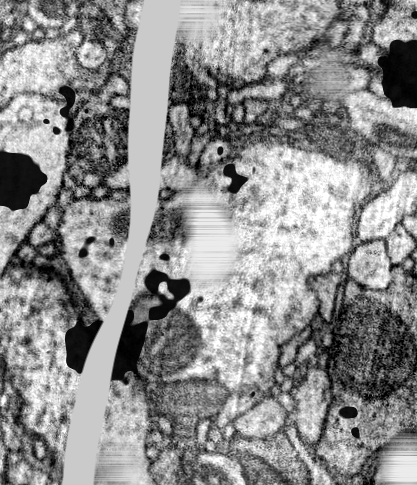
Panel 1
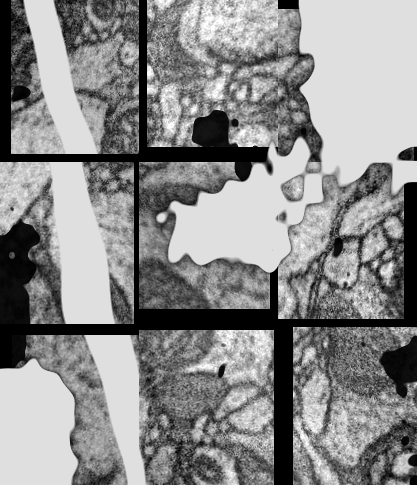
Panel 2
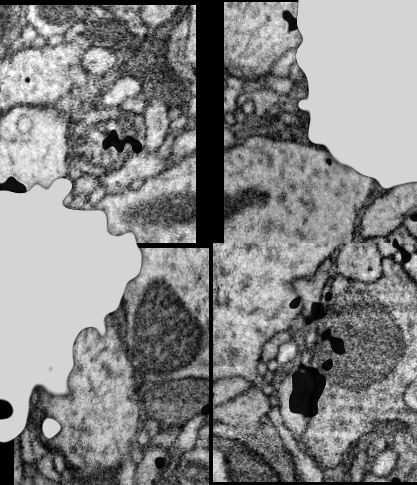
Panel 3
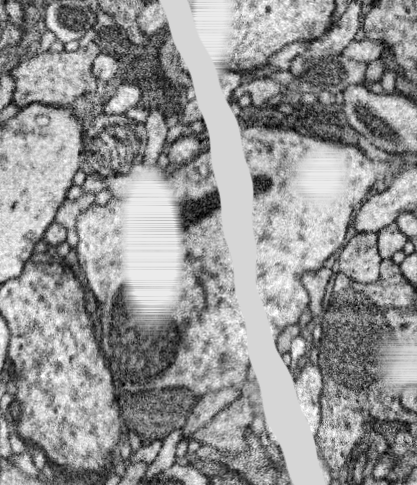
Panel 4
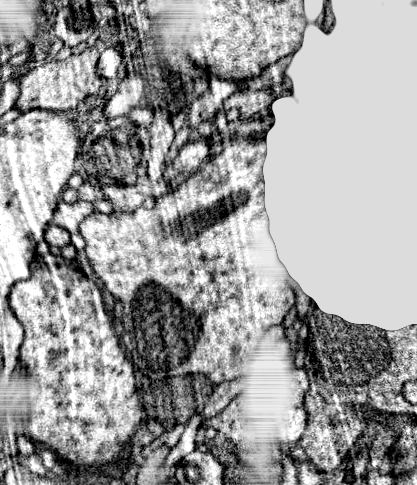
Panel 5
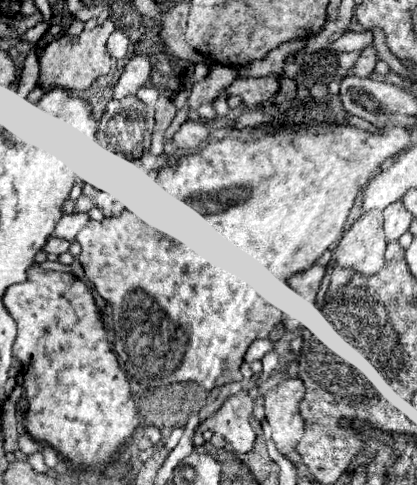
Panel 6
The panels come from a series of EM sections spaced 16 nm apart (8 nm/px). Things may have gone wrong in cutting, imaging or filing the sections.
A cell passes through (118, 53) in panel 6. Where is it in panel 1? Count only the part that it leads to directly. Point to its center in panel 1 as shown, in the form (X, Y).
(92, 55)

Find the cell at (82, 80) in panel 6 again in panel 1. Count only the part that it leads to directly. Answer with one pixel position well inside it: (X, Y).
(41, 68)

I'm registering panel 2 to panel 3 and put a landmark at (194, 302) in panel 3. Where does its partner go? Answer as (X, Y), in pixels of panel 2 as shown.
(196, 277)

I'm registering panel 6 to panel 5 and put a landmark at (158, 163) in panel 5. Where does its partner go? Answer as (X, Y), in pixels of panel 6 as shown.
(161, 135)

